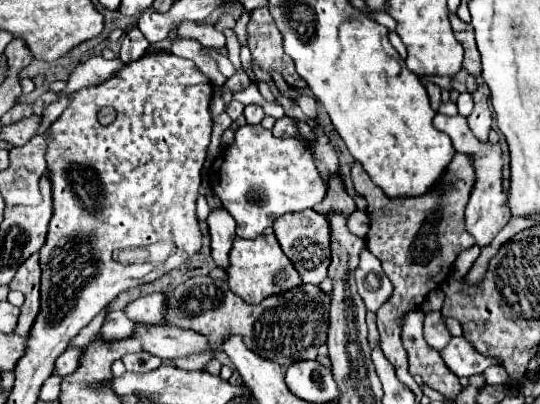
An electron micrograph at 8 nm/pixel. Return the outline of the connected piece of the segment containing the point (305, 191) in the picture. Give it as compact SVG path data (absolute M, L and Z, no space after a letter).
M246 124L236 130L234 144L218 154L208 180L224 208L234 216L240 238L260 236L282 214L314 208L328 192L310 148L300 138L274 138L262 124Z

